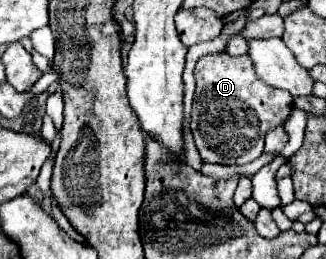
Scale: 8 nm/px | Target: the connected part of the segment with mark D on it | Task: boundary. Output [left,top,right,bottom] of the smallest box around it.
[192,53,292,165]

